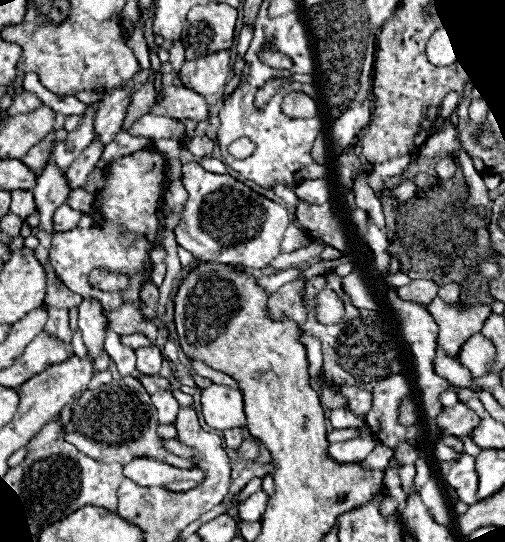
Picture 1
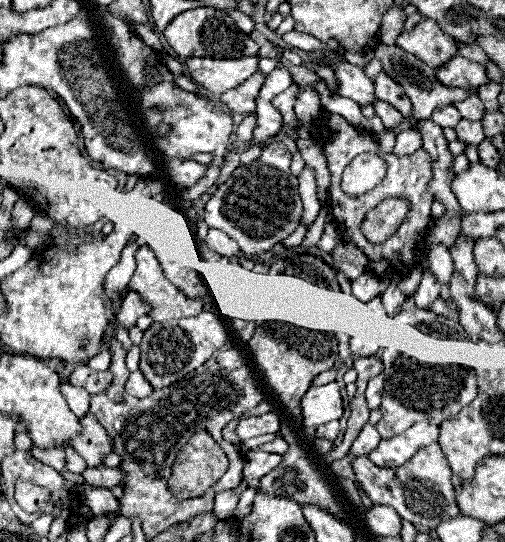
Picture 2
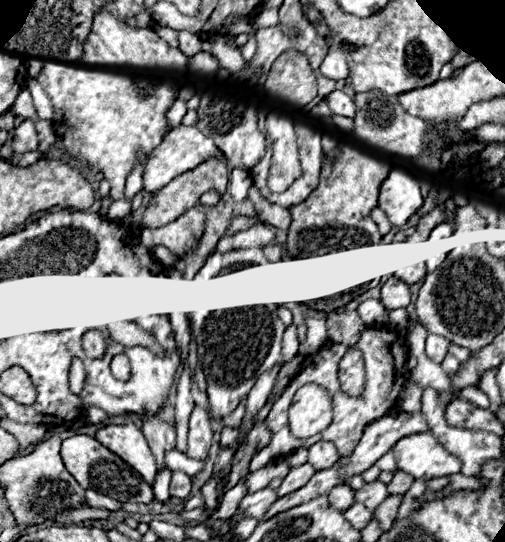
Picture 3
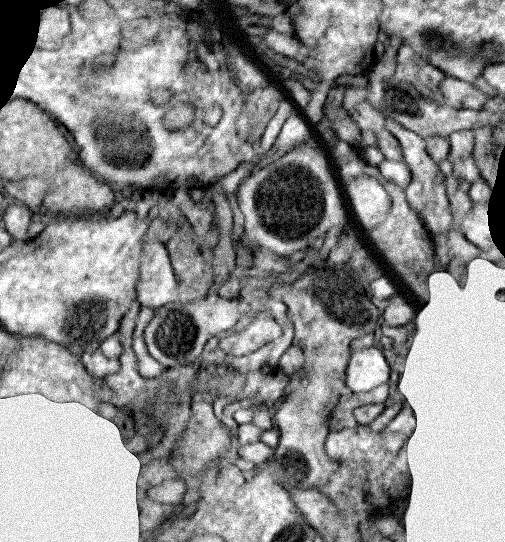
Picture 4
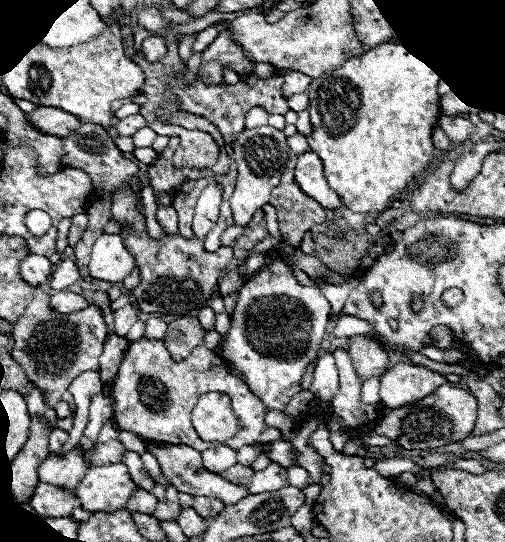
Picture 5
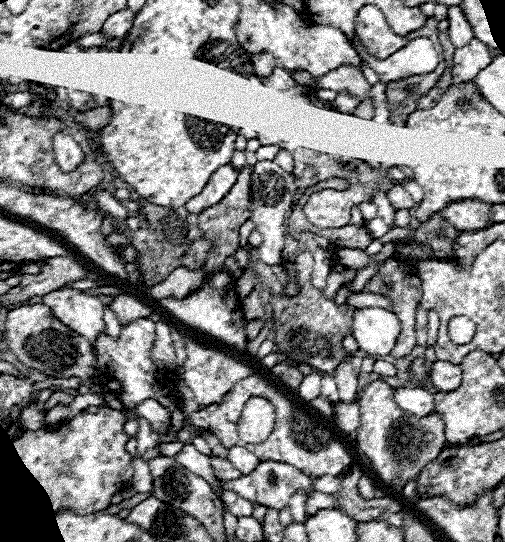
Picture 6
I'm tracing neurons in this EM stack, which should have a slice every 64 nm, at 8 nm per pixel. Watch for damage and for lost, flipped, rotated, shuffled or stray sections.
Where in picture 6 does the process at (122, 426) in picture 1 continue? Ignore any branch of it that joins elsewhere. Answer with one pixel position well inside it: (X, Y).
(398, 442)

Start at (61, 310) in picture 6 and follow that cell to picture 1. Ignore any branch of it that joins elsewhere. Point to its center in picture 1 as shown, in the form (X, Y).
(207, 75)

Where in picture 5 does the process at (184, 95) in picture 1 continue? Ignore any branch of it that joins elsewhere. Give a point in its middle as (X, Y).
(368, 357)

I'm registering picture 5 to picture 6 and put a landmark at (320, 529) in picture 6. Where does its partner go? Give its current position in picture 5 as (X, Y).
(117, 482)

